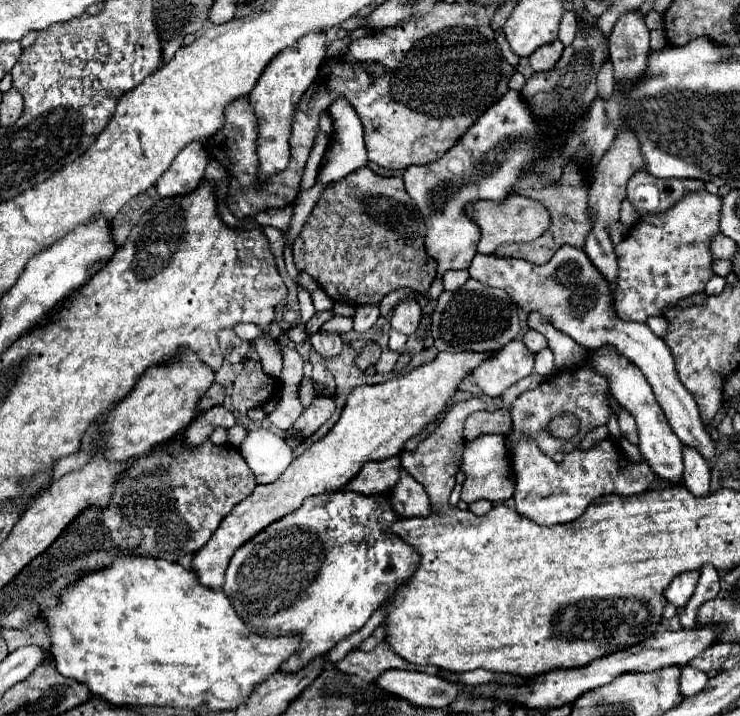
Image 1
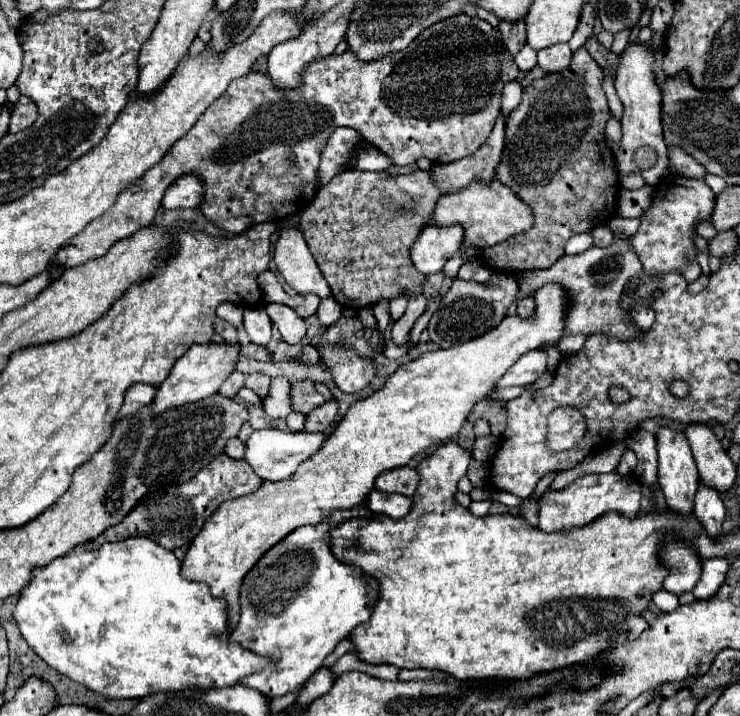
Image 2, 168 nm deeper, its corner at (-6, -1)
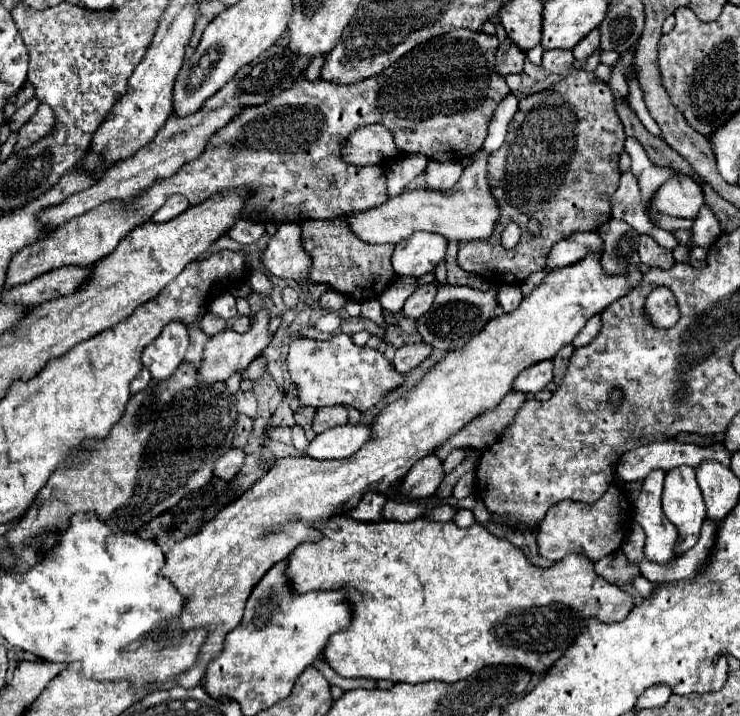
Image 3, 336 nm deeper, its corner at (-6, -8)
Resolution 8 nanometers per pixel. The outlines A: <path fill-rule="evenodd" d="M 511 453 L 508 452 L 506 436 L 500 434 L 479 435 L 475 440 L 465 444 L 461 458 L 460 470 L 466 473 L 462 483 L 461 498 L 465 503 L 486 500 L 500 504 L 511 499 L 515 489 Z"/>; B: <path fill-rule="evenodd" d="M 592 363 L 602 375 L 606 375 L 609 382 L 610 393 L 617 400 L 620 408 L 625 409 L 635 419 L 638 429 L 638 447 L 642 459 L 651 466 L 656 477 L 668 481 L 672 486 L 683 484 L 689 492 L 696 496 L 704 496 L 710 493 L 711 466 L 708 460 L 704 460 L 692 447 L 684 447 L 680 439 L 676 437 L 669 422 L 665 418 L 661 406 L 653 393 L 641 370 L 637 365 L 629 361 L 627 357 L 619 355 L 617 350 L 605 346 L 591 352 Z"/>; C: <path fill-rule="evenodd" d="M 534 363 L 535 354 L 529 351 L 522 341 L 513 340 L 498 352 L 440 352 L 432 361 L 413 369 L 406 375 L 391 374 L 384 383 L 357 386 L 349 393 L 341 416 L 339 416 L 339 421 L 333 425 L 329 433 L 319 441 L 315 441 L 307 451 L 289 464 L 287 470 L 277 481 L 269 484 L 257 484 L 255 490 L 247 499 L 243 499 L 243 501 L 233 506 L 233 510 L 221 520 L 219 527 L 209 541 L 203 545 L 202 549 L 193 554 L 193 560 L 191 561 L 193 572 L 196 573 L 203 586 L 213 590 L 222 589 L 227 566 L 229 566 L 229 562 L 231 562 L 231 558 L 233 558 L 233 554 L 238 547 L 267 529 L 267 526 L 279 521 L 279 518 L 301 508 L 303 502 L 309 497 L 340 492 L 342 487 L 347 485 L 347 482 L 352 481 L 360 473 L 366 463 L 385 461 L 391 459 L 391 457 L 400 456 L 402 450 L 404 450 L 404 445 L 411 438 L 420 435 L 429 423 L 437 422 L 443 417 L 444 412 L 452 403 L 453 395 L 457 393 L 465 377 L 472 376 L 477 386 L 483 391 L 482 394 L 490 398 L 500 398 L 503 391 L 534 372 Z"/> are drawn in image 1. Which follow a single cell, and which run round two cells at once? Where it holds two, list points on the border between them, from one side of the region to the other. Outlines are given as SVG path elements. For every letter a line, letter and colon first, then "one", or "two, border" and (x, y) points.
A: one
B: two, border (684, 447), (682, 449), (682, 483)
C: two, border (496, 354), (484, 360), (472, 372), (472, 375)

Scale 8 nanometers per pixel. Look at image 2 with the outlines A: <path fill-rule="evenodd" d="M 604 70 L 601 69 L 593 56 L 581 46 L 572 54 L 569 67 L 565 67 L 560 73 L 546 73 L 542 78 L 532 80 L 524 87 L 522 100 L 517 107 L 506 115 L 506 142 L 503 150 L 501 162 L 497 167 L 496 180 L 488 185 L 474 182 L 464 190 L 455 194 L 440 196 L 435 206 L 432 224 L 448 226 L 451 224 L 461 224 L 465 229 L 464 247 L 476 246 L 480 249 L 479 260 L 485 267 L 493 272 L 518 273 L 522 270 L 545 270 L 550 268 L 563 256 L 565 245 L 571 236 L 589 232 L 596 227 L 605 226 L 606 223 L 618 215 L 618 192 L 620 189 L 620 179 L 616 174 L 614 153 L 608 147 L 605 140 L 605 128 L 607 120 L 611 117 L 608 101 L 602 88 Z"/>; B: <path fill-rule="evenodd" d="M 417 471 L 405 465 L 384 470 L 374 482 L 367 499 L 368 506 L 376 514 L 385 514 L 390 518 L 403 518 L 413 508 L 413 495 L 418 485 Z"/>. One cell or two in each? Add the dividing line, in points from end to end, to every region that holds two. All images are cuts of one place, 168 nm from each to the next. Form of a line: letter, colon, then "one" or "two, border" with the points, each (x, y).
A: two, border (496, 180), (508, 186), (532, 208), (534, 223), (525, 233), (480, 249)
B: two, border (374, 490), (398, 492), (411, 497)

